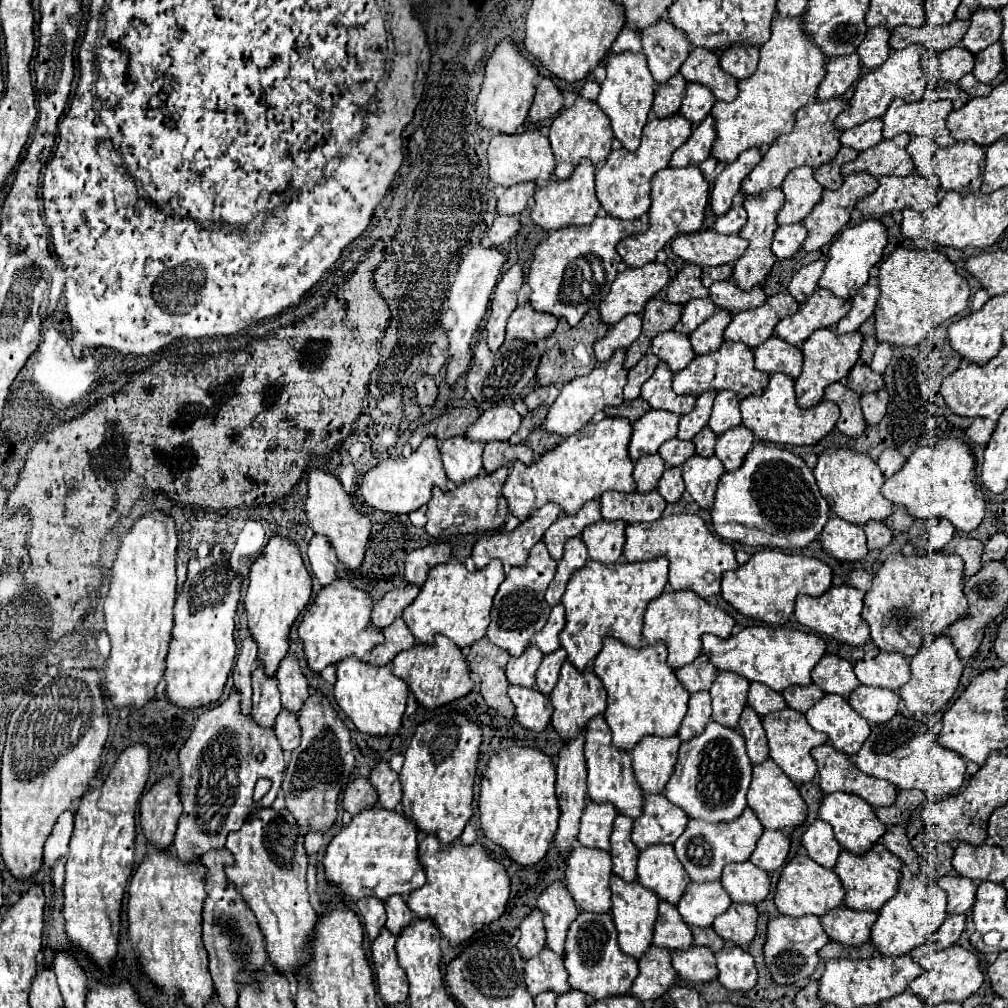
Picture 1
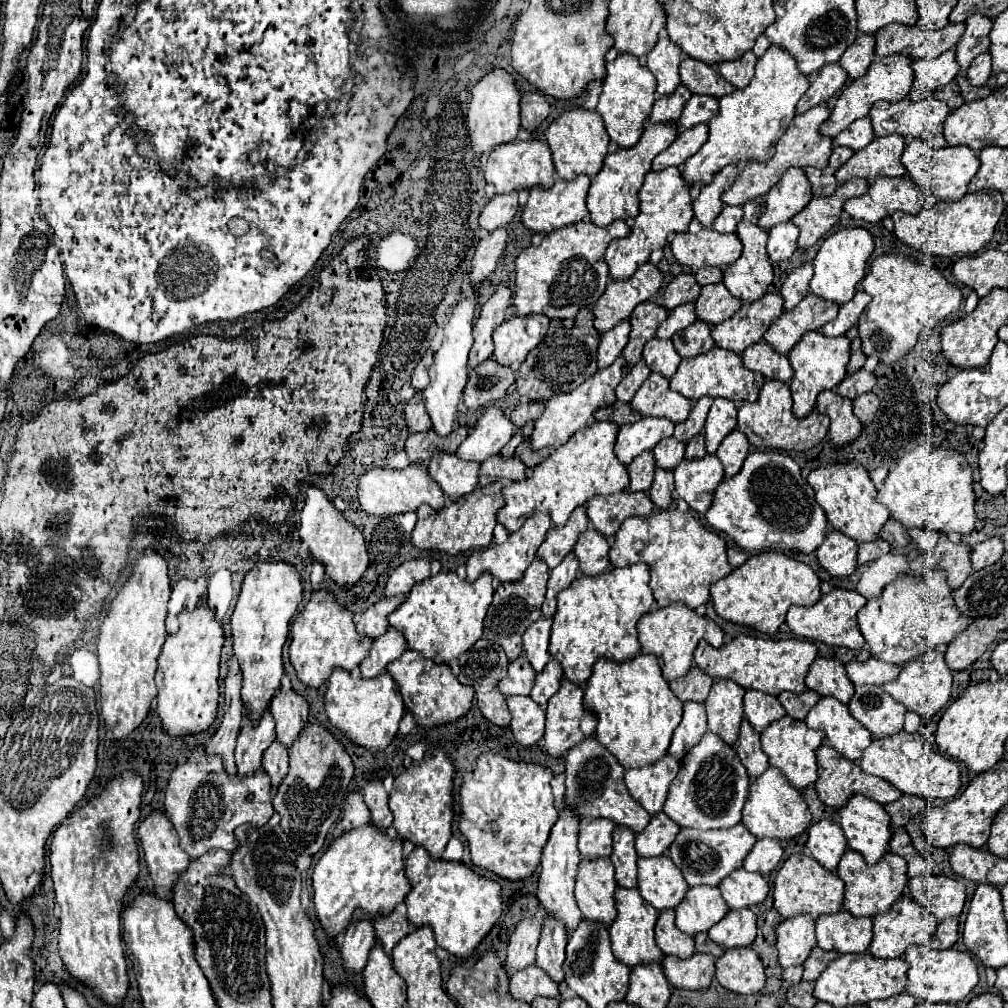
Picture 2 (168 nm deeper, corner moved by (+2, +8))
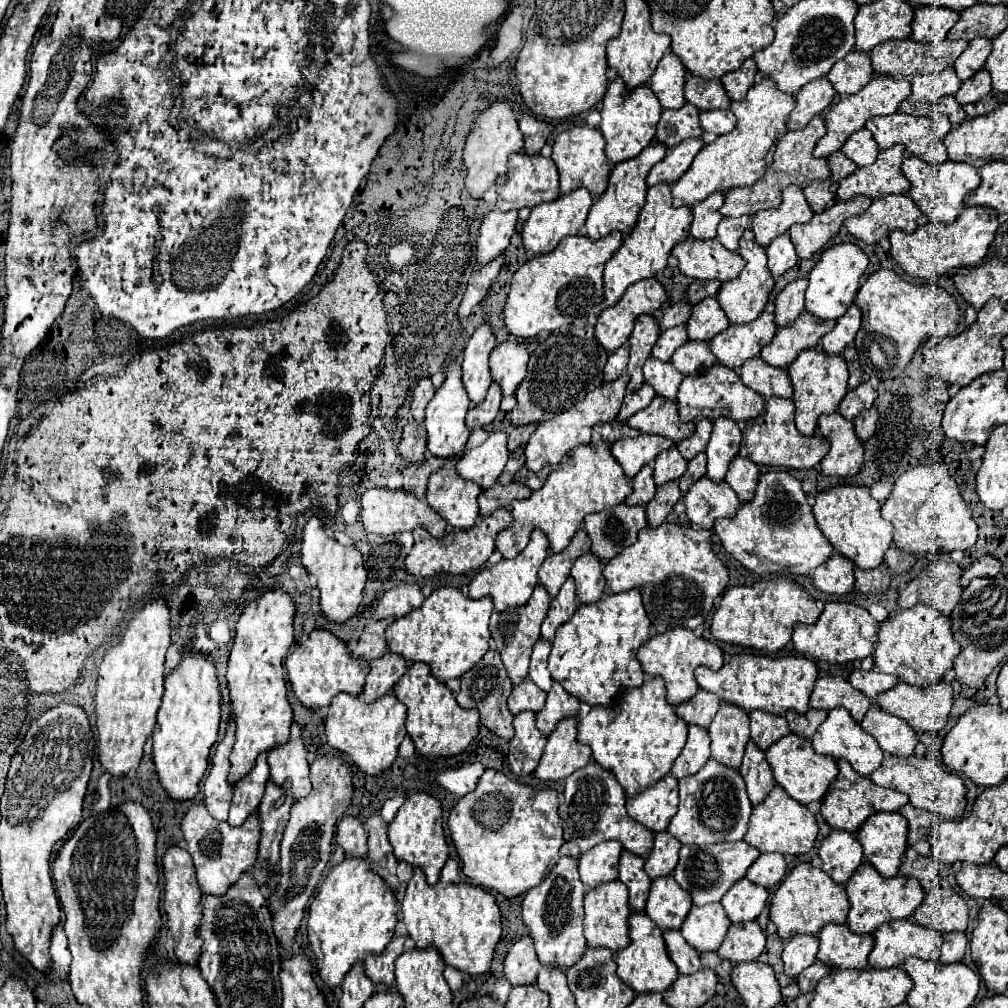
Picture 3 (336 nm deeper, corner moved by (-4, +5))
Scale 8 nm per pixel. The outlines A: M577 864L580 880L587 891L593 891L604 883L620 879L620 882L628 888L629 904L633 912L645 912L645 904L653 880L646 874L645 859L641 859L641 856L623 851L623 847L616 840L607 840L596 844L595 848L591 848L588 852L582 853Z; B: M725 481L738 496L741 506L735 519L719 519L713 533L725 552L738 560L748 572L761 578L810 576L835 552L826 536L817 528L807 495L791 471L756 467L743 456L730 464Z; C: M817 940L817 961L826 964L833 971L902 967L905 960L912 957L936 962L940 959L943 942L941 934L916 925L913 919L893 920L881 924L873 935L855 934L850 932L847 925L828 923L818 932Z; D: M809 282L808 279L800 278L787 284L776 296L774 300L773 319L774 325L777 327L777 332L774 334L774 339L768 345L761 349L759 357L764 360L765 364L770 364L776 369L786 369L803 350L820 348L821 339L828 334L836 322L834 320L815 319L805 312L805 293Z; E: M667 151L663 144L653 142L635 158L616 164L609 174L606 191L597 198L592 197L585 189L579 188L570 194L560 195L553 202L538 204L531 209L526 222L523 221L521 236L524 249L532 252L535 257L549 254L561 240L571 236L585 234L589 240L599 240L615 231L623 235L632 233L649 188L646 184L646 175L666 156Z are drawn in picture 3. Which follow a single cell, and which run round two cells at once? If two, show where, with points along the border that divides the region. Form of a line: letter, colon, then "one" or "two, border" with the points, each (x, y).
A: two, border (622, 850), (618, 860), (619, 878)
B: two, border (762, 469), (753, 497), (749, 501), (741, 503)
C: two, border (873, 935), (873, 948), (867, 956), (868, 967)
D: two, border (804, 311), (790, 323), (777, 329)
E: two, border (594, 198), (586, 216), (584, 233)

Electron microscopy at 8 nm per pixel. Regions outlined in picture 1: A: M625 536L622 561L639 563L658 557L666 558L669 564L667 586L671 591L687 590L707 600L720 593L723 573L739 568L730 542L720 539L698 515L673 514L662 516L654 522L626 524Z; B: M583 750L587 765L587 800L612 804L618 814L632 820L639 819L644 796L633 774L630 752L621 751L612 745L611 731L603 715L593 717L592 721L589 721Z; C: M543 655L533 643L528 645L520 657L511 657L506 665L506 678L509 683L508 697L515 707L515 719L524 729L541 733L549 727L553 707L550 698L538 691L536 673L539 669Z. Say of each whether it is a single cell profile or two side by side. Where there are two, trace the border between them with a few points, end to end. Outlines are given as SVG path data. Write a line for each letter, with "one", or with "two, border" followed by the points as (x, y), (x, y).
A: one
B: one
C: two, border (509, 685), (515, 684), (526, 688), (535, 687)

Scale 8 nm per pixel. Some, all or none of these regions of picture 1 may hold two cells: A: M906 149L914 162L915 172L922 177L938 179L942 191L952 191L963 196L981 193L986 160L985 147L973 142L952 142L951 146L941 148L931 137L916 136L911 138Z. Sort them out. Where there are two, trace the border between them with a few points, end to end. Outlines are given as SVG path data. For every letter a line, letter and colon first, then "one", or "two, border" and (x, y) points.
A: one

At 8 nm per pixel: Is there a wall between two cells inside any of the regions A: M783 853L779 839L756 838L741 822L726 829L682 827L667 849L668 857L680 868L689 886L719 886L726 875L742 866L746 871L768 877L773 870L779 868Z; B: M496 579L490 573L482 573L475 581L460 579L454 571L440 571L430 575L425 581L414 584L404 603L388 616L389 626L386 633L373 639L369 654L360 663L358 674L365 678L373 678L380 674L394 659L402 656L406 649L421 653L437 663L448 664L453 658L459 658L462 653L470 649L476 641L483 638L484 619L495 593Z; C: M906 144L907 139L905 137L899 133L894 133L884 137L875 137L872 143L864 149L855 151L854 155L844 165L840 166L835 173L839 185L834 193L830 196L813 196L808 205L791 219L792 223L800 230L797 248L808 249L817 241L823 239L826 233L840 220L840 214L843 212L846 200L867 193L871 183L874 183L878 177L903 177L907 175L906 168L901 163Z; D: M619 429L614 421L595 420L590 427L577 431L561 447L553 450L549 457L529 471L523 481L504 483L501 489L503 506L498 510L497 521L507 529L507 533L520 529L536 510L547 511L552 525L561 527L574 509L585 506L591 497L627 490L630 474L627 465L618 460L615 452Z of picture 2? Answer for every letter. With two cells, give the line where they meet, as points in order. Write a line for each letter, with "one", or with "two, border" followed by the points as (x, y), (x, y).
A: two, border (757, 838), (743, 858), (743, 865)
B: two, border (389, 626), (394, 626), (403, 634), (407, 647)
C: two, border (839, 184), (854, 176), (861, 177), (870, 184)
D: one

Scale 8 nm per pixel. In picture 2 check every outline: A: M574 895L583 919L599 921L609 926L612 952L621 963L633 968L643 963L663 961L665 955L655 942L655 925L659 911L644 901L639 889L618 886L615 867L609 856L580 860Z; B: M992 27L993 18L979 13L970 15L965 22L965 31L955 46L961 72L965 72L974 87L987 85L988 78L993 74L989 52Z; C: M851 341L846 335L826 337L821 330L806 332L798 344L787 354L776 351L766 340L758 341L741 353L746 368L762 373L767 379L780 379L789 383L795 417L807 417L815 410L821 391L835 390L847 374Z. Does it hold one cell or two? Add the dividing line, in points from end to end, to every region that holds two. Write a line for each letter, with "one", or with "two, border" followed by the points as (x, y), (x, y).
A: two, border (617, 885), (614, 889), (616, 914), (608, 925)
B: two, border (988, 51), (986, 50), (978, 54), (971, 61), (966, 72)
C: two, border (787, 353), (792, 370), (789, 382)

